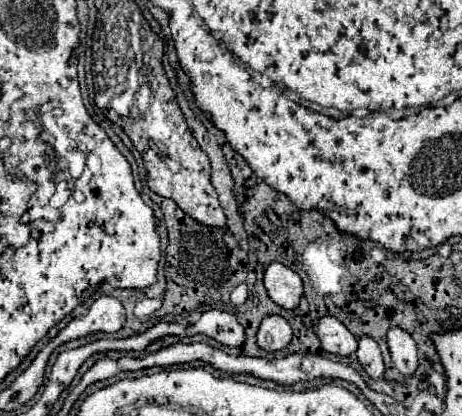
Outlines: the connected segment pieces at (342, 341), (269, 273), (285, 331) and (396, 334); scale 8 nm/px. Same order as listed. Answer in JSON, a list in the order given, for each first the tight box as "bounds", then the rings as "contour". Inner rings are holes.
[{"bounds":[316,317,358,357],"contour":[[[322,317],[316,333],[322,343],[322,349],[328,353],[348,357],[358,349],[356,337],[336,317]]]},{"bounds":[264,263,302,309],"contour":[[[270,263],[264,273],[264,285],[268,289],[270,299],[284,307],[296,309],[302,297],[302,279],[298,273],[288,269],[282,263]]]},{"bounds":[258,315,292,353],"contour":[[[270,315],[260,323],[258,329],[258,345],[268,351],[268,353],[276,353],[280,349],[284,349],[292,339],[292,327],[288,325],[288,321],[280,315]]]},{"bounds":[388,327,418,377],"contour":[[[392,327],[388,331],[388,345],[390,345],[394,367],[404,377],[412,377],[418,367],[418,355],[416,355],[416,343],[410,337],[410,333],[406,333],[400,327]]]}]

